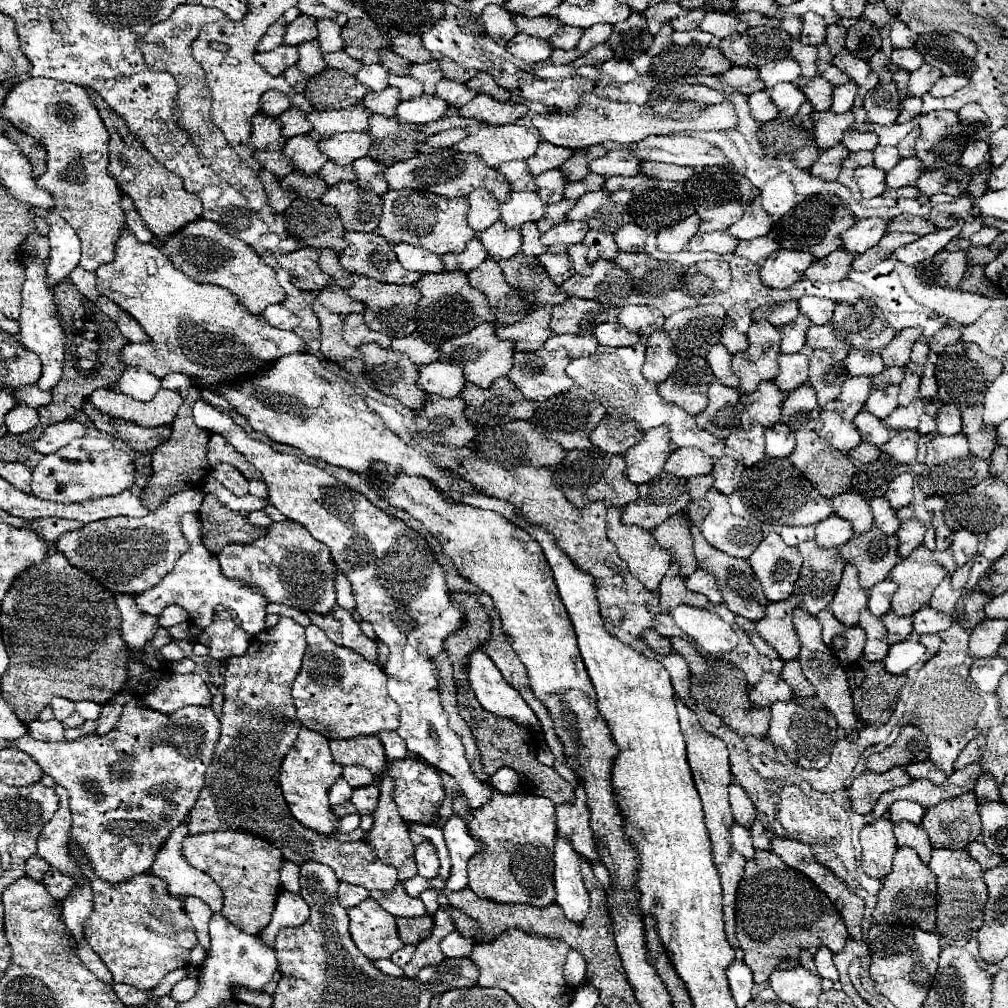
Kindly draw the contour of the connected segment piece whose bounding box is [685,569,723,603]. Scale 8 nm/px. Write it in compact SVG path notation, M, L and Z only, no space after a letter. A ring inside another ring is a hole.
M697 569L693 575L685 579L685 587L693 593L703 593L711 603L723 603L723 597L717 589L715 577L711 573L705 573L703 569Z

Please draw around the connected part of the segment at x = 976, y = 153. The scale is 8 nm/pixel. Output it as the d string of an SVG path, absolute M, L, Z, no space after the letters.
M973 141L965 147L965 151L961 153L961 159L959 159L959 165L965 167L965 169L973 169L977 167L979 163L985 161L985 155L989 151L989 143L987 141Z

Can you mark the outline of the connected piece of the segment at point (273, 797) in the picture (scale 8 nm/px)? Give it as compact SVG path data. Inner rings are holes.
M281 615L273 629L265 629L251 639L247 653L227 657L221 737L205 773L205 787L201 789L201 795L187 819L189 835L219 829L255 833L279 847L283 857L295 865L319 861L331 867L339 881L367 889L391 891L395 887L397 873L391 865L385 865L379 857L375 857L367 839L341 843L331 835L315 833L291 817L283 799L279 769L301 727L291 697L291 683L301 669L303 653L305 629L293 619Z

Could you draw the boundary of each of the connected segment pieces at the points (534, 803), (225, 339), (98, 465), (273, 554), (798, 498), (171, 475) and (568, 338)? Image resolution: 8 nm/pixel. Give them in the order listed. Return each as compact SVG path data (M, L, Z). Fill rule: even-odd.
M491 785L491 801L479 809L467 805L465 795L453 797L453 815L463 817L471 837L477 837L481 851L469 861L469 889L483 899L495 903L529 903L535 907L545 907L555 903L553 891L553 843L555 843L555 805L547 797L527 795L527 793L501 793Z
M127 227L121 229L115 259L107 265L101 265L97 271L97 289L111 301L115 301L121 309L125 309L131 317L135 317L145 333L151 337L151 343L139 346L124 346L121 350L121 361L125 367L143 367L151 371L155 377L163 379L169 373L185 373L195 375L205 385L217 385L223 381L239 379L243 373L251 373L261 369L265 363L295 351L305 351L305 341L297 337L293 331L281 331L271 327L261 315L249 313L243 305L235 301L235 297L223 289L209 283L195 283L185 273L175 269L171 261L153 245L141 243Z
M95 423L89 424L87 435L91 437L73 439L69 445L61 447L53 455L45 455L37 463L37 467L33 469L33 483L31 483L35 497L47 499L47 501L57 501L57 503L71 503L71 501L105 497L105 495L119 495L121 491L125 491L133 485L135 451L117 435L109 435L105 431L99 431L101 435L97 435L95 431L99 431L95 427Z
M291 519L271 523L267 533L249 545L227 545L217 557L227 579L261 589L269 603L281 603L303 613L315 611L319 615L327 615L335 607L337 567L327 545L311 537L307 529Z
M763 459L741 473L739 485L731 497L731 511L747 517L751 525L769 529L775 525L815 525L833 513L831 499L825 499L815 485L791 465L789 459Z
M187 387L183 391L179 391L183 397L183 403L177 411L177 417L171 425L171 437L167 441L163 441L163 445L159 445L153 451L153 473L149 477L147 487L143 487L143 495L141 495L141 503L147 509L155 509L157 505L161 505L169 495L179 493L183 489L199 489L203 479L209 475L209 461L207 461L207 443L211 433L197 427L193 423L193 415L191 415L191 407L197 399L201 399L201 393L197 387Z
M553 335L545 341L543 345L547 351L557 351L565 349L569 359L577 359L583 355L591 355L597 349L597 339L593 335L589 337L579 337L579 335Z

